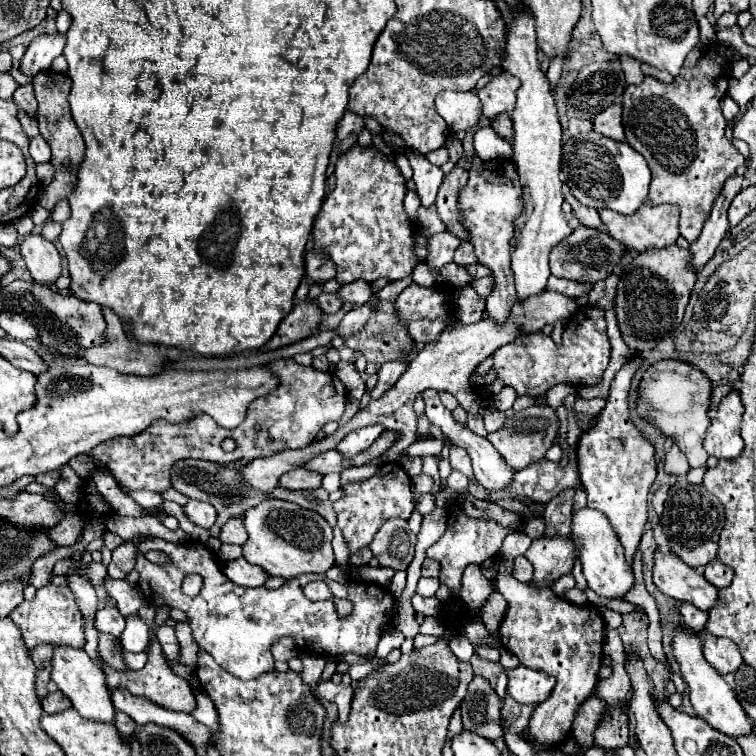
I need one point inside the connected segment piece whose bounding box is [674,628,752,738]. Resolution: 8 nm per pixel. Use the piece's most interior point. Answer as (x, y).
(713, 700)

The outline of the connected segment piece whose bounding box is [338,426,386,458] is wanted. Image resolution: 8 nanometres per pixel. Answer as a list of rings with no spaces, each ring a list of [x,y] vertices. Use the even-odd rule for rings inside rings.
[[[368,426],[368,428],[358,428],[346,434],[342,442],[338,444],[338,452],[342,452],[346,458],[354,458],[358,452],[366,450],[372,446],[374,440],[380,438],[380,434],[386,432],[384,426]]]

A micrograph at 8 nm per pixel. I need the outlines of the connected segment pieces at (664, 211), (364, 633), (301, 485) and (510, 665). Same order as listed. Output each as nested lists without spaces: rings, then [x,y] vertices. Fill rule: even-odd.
[[[648,202],[644,204],[644,208],[640,208],[640,212],[634,212],[632,216],[620,216],[618,212],[612,212],[608,208],[598,212],[608,234],[618,240],[620,244],[624,244],[626,248],[634,248],[636,252],[644,252],[646,248],[666,248],[676,244],[676,238],[680,236],[678,232],[678,216],[680,210],[676,206],[664,204],[664,206],[650,206]]]
[[[152,538],[140,542],[138,550],[140,556],[136,562],[136,570],[140,574],[138,586],[144,594],[144,600],[154,606],[170,606],[186,612],[190,616],[188,624],[198,646],[204,648],[224,670],[242,680],[250,680],[274,670],[270,646],[282,636],[292,636],[302,652],[312,652],[320,656],[344,656],[352,652],[364,656],[376,650],[382,632],[386,630],[386,626],[392,624],[394,618],[394,596],[386,588],[372,582],[334,582],[326,574],[304,574],[288,580],[276,590],[268,590],[264,586],[244,588],[226,578],[222,566],[218,566],[212,552],[200,542],[172,544],[160,538]],[[148,550],[164,552],[170,562],[154,564],[146,560],[144,554]],[[188,574],[200,574],[204,578],[204,590],[200,590],[200,594],[194,598],[188,598],[180,588],[182,580]],[[312,580],[324,580],[334,598],[350,600],[354,606],[352,612],[342,618],[336,612],[334,600],[308,600],[302,588]]]
[[[296,468],[292,472],[286,472],[280,478],[278,486],[288,488],[288,490],[312,490],[312,488],[320,488],[320,484],[322,484],[322,474],[320,472],[312,472],[312,470],[306,470],[306,468]]]
[[[503,646],[499,649],[500,652],[500,664],[502,664],[502,667],[508,671],[511,669],[516,668],[516,666],[520,665],[520,662],[518,661],[518,658],[514,656],[513,654],[510,655],[510,652],[506,650]]]

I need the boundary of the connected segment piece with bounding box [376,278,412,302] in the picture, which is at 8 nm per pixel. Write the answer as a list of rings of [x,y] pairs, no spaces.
[[[404,278],[404,280],[398,280],[398,282],[388,282],[384,288],[380,288],[378,292],[376,292],[376,298],[380,298],[380,300],[390,300],[390,302],[394,302],[396,300],[396,296],[410,284],[412,280],[410,278]]]

